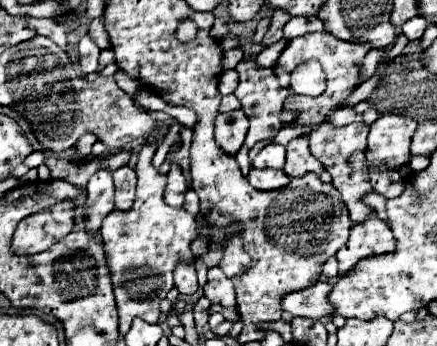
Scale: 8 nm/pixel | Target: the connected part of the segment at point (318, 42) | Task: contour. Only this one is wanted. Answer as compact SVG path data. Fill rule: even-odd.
M326 31L322 33L308 33L308 35L302 35L302 37L294 37L288 41L286 49L282 51L282 55L278 57L276 65L272 67L274 69L274 75L278 77L280 85L284 85L288 89L288 97L284 101L284 111L292 111L296 113L296 119L290 123L292 127L306 127L306 129L314 129L318 127L324 119L332 117L334 111L340 109L340 105L352 95L352 91L356 89L358 85L358 79L360 79L360 69L362 69L362 61L366 57L366 53L372 49L370 43L350 43L350 41L342 41ZM306 61L318 61L326 73L326 91L318 97L304 97L304 95L298 95L290 89L290 73L306 63Z

